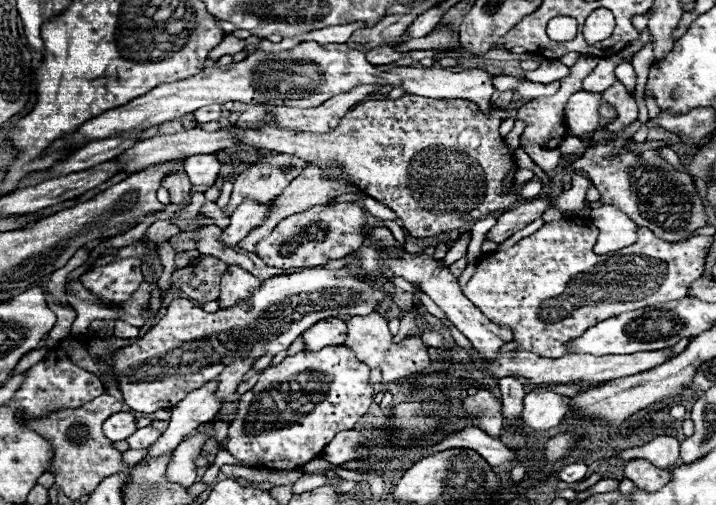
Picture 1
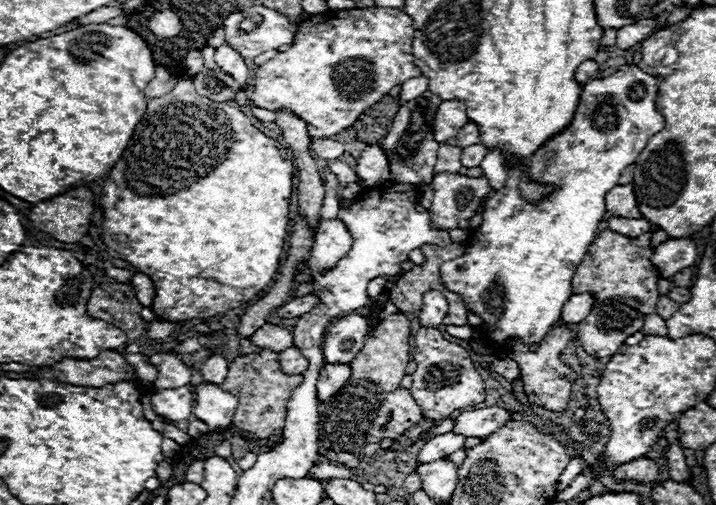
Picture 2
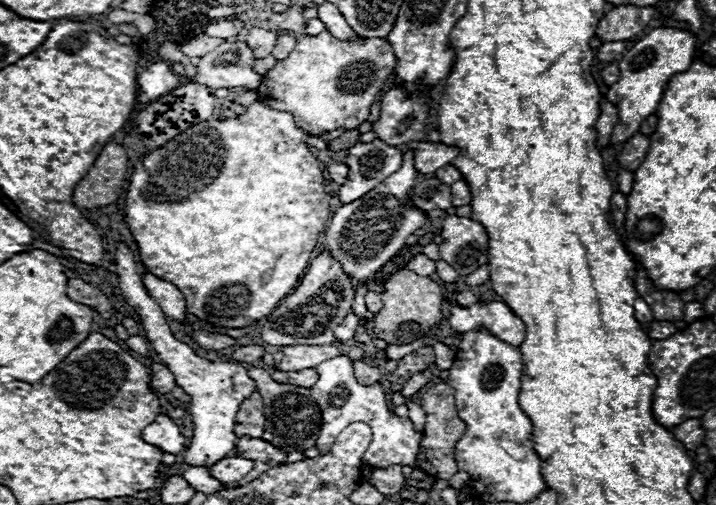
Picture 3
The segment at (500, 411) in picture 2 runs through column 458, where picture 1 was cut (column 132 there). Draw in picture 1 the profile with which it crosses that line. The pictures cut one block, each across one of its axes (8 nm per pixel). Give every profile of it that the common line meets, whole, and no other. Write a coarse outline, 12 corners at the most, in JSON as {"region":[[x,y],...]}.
{"region":[[130,412],[112,414],[104,422],[104,434],[126,440],[136,432],[136,416]]}

